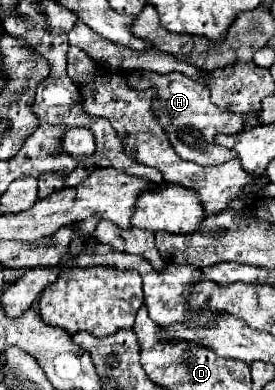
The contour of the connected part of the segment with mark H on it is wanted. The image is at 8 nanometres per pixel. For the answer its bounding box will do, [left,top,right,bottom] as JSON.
[127,71,243,165]

